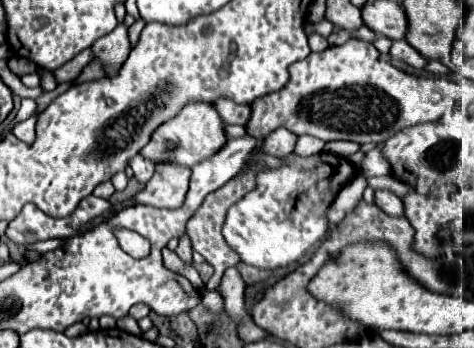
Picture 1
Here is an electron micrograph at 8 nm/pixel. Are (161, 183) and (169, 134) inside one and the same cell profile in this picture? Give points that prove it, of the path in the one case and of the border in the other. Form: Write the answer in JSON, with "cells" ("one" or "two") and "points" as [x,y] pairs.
{"cells":"two","points":[[155,163],[175,162],[178,163],[178,166],[185,166],[191,168]]}

